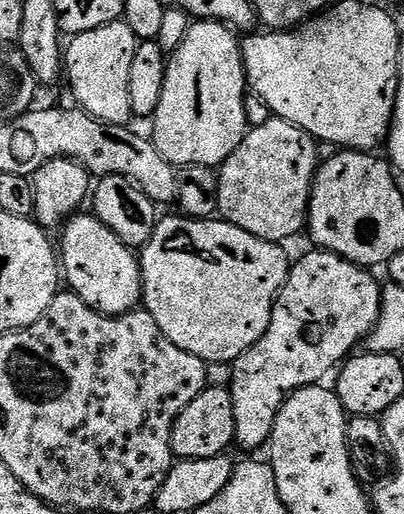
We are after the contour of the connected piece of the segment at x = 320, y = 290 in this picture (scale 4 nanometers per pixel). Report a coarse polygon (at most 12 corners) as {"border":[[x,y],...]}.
{"border":[[291,263],[270,328],[232,363],[237,447],[269,445],[294,392],[380,319],[371,269]]}

